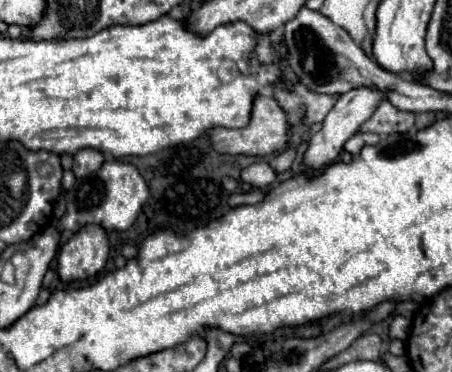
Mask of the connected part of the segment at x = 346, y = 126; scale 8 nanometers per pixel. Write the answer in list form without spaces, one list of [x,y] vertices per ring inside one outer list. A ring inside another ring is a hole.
[[[357,88],[357,90],[351,90],[351,92],[347,92],[347,94],[341,94],[341,96],[337,98],[335,106],[331,108],[331,112],[325,116],[325,120],[323,120],[323,130],[319,130],[317,134],[311,136],[309,146],[307,146],[307,150],[305,150],[305,154],[303,154],[303,164],[305,164],[307,168],[315,170],[315,172],[319,172],[319,170],[323,170],[325,166],[333,164],[333,162],[339,158],[339,154],[341,154],[341,150],[343,150],[343,144],[359,130],[359,126],[361,126],[363,122],[367,122],[367,120],[373,116],[373,112],[375,112],[379,100],[383,100],[383,98],[385,98],[383,92],[379,92],[379,90],[369,90],[369,88]]]

